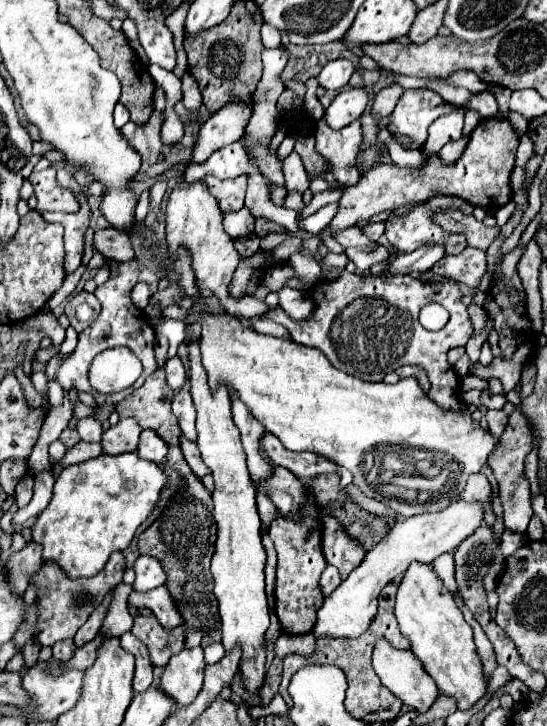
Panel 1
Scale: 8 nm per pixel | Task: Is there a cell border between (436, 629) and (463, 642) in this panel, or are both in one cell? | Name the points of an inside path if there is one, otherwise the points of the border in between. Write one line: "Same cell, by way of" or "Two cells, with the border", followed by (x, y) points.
Same cell, by way of (449, 639)

